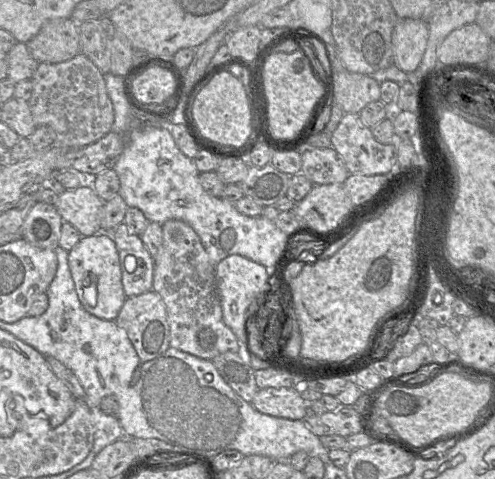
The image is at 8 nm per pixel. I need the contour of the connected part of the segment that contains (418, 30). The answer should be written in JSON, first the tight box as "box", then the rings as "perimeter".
{"box":[392,19,428,73],"perimeter":[[[398,19],[392,33],[394,65],[406,73],[413,73],[423,58],[428,36],[426,20]]]}

